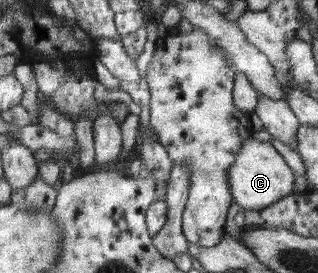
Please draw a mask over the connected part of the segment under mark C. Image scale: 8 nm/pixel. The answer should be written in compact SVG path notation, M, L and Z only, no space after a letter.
M253 138L245 139L227 175L229 175L229 190L232 191L233 202L247 210L264 209L294 192L294 172L285 164L270 142L260 142Z

